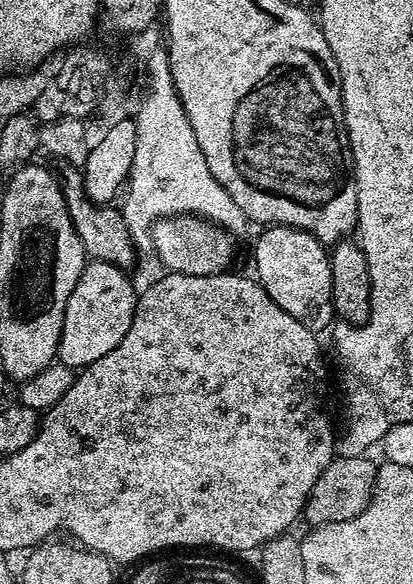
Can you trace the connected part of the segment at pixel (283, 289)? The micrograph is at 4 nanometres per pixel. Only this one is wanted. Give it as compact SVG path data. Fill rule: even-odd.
M282 224L266 227L265 232L257 240L253 248L253 264L257 267L255 279L258 284L267 290L267 294L279 306L279 310L287 310L295 322L303 322L315 334L321 334L325 327L328 329L334 323L333 295L331 294L331 266L329 265L329 252L326 245L318 242L309 232L298 228L288 228Z

